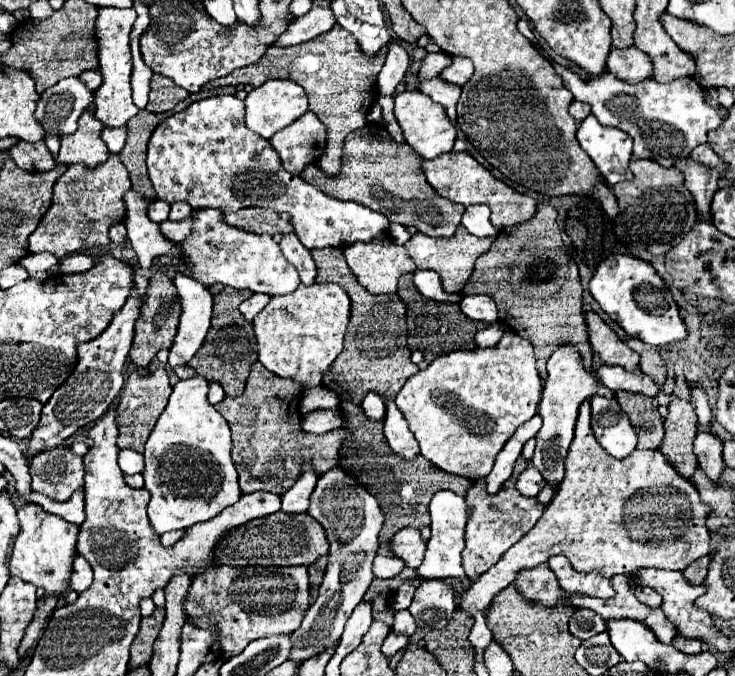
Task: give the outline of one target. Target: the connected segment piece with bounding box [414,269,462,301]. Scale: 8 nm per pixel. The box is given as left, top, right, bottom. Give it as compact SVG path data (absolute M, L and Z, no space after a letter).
M416 269L414 271L414 285L418 287L418 291L432 299L432 301L462 301L462 295L460 293L446 293L442 289L442 283L440 283L440 277L438 273L426 269L426 271L420 271Z

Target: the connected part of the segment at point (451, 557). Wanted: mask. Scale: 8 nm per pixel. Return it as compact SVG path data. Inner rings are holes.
M438 491L434 493L430 501L430 527L432 527L432 537L428 541L426 557L424 563L418 567L416 575L418 577L438 577L438 579L448 579L448 577L460 577L462 583L466 583L466 575L462 569L460 553L464 549L464 527L468 521L468 509L464 505L464 497L452 493L452 491Z

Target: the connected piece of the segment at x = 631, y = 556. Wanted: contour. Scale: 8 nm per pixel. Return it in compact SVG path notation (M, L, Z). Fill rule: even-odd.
M584 401L558 495L540 521L494 567L464 589L458 597L460 611L470 617L486 611L492 597L516 581L518 571L542 565L552 555L568 557L580 573L602 573L610 579L642 567L684 569L712 551L710 531L704 525L708 511L694 485L680 477L656 449L634 449L622 461L610 457L592 435L590 401Z

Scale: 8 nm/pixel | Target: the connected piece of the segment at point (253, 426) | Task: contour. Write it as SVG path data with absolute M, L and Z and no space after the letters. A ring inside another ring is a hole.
M256 361L248 375L244 395L226 397L218 405L214 405L216 411L222 413L222 417L228 421L232 429L234 437L232 459L236 463L242 493L270 491L282 495L298 481L304 463L308 463L316 475L322 475L332 467L336 467L338 449L342 441L350 437L350 433L346 433L344 429L334 429L332 433L326 435L310 435L302 431L300 425L294 425L296 419L302 421L296 403L298 397L302 397L302 391L304 391L302 385L296 385L296 381L282 379L270 373L260 361Z

